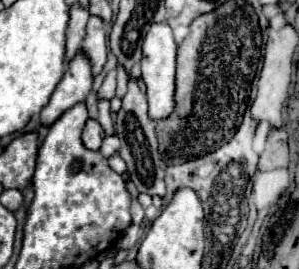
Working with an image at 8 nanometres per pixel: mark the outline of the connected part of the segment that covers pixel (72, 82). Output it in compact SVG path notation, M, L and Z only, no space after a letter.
M77 53L75 59L69 63L63 79L59 81L55 93L51 95L49 105L39 113L39 123L43 127L51 127L67 109L77 103L83 103L89 95L93 85L91 65L83 53Z

